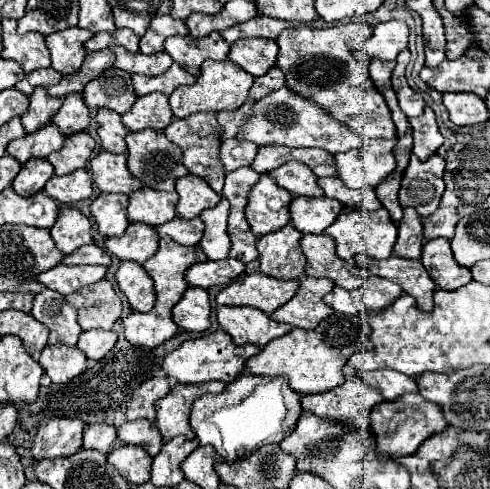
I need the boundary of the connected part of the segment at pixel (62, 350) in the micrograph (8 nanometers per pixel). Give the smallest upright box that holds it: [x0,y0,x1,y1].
[40,345,88,383]

